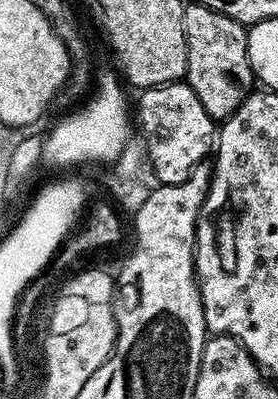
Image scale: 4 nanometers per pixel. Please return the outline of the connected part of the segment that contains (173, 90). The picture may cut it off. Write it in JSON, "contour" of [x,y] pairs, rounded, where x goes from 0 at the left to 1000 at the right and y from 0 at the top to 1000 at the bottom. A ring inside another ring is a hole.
{"contour":[[[658,201],[622,203],[615,213],[568,213],[558,223],[522,223],[500,236],[504,241],[504,303],[496,293],[496,313],[511,326],[514,338],[532,351],[532,393],[529,411],[543,419],[547,434],[565,446],[558,449],[579,464],[637,464],[655,459],[673,444],[691,436],[698,416],[723,411],[737,401],[734,391],[759,386],[770,373],[770,346],[781,341],[784,323],[770,311],[755,288],[741,288],[741,268],[727,268],[727,258],[712,258],[712,238],[698,238],[698,228]]]}

